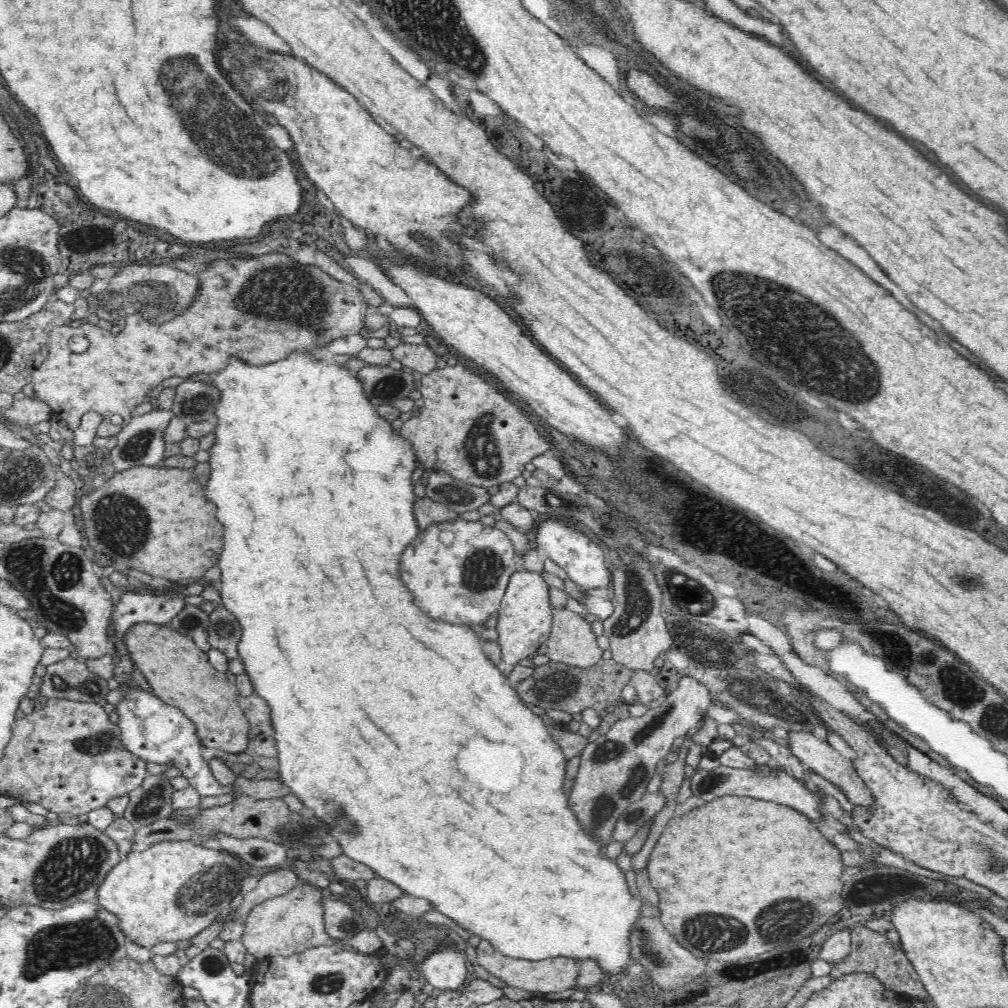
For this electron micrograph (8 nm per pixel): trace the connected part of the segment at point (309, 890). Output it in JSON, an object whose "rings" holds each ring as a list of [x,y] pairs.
{"rings":[[[300,882],[283,896],[264,900],[242,918],[244,931],[240,941],[246,951],[258,959],[263,956],[288,957],[314,946],[338,944],[323,928],[323,902],[321,890],[307,882]]]}

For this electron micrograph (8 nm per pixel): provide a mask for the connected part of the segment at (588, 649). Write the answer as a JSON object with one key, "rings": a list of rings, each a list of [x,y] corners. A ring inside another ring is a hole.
{"rings":[[[553,608],[549,636],[545,642],[548,647],[545,655],[550,661],[579,668],[590,667],[603,654],[596,636],[584,615],[567,608]]]}

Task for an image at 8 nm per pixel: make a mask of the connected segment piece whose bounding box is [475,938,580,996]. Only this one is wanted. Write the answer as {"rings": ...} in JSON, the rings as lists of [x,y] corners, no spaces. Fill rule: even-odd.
{"rings":[[[482,939],[476,944],[477,964],[484,967],[488,972],[494,974],[502,982],[509,986],[521,988],[527,991],[537,991],[555,996],[569,993],[576,986],[580,965],[578,959],[574,956],[554,956],[546,959],[522,959],[510,955],[504,955],[490,939]]]}

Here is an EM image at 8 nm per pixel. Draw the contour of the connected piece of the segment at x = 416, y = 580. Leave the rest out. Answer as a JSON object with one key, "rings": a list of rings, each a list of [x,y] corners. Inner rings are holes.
{"rings":[[[454,518],[431,519],[420,525],[418,534],[404,546],[398,556],[398,578],[410,592],[412,602],[432,620],[461,624],[479,629],[496,616],[502,592],[510,574],[516,570],[516,555],[511,541],[499,527],[485,526],[481,521]]]}

